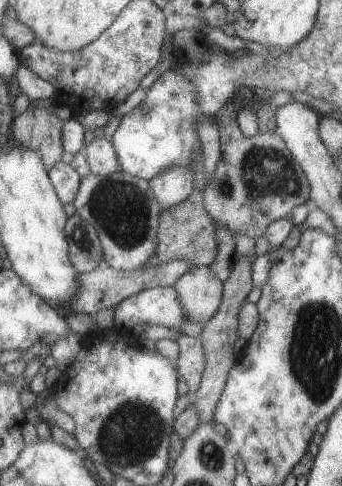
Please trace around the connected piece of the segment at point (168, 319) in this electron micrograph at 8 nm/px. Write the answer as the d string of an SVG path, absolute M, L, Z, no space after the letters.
M155 286L137 292L118 303L114 310L115 323L129 330L137 323L154 323L178 330L179 324L187 320L172 286Z

